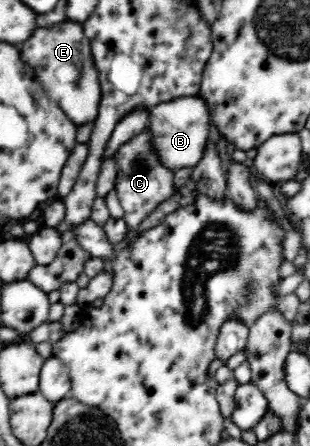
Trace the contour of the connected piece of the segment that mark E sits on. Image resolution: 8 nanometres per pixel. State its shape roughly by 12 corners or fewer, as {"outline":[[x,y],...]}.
{"outline":[[82,24],[39,26],[19,48],[43,93],[91,124],[100,82]]}

